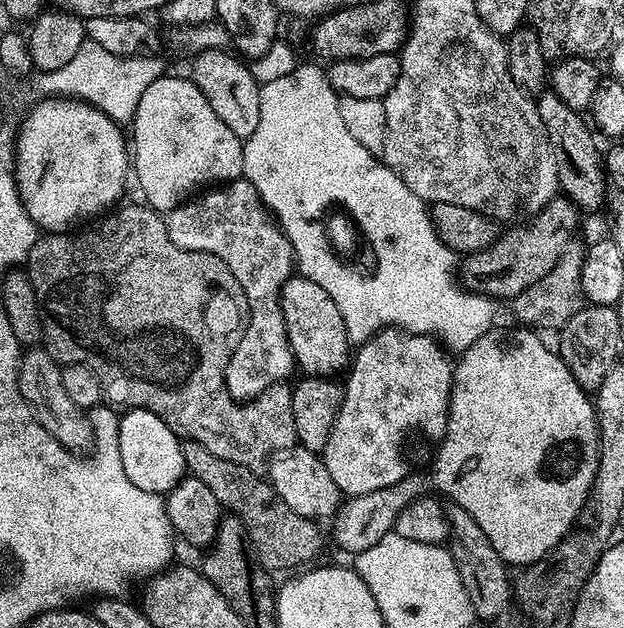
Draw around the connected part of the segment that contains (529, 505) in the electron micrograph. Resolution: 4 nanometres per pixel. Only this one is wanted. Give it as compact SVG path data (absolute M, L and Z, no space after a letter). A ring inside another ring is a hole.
M493 328L485 336L481 336L481 340L477 340L467 350L462 351L454 363L451 380L451 403L449 404L449 416L447 417L447 433L443 435L438 443L438 446L440 446L439 451L435 454L435 462L421 472L410 471L397 484L391 484L386 488L379 488L375 492L367 494L352 495L340 506L332 525L334 525L333 536L341 549L349 552L349 554L356 554L373 547L378 540L392 533L397 516L400 515L401 511L407 508L413 500L428 497L429 495L442 495L444 499L451 498L447 500L453 500L454 505L465 507L473 516L473 520L477 520L477 524L481 524L481 532L485 532L485 536L489 536L489 544L493 544L493 548L497 548L497 552L502 556L503 561L511 568L515 568L515 566L516 568L532 566L534 562L544 558L570 532L571 525L575 523L581 508L585 504L587 493L591 490L591 485L597 472L599 429L595 419L595 403L589 397L588 391L583 390L581 384L577 384L577 380L573 380L569 368L563 363L558 353L552 347L550 350L539 339L542 337L534 329L499 329Z

